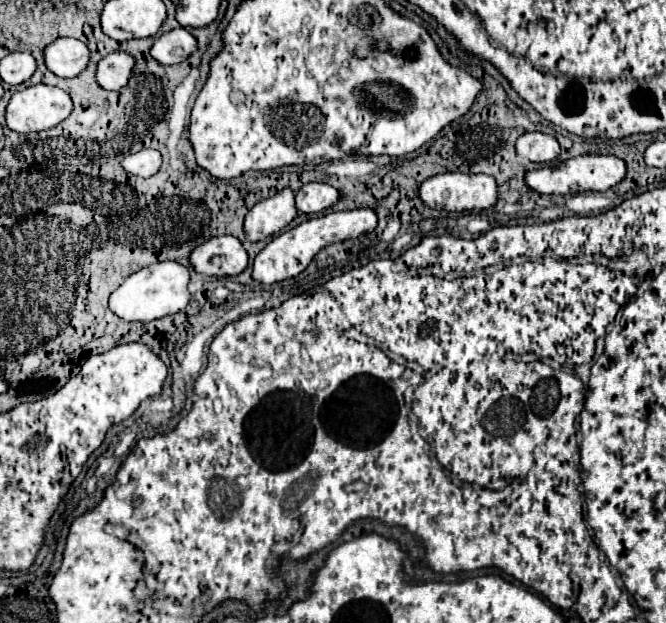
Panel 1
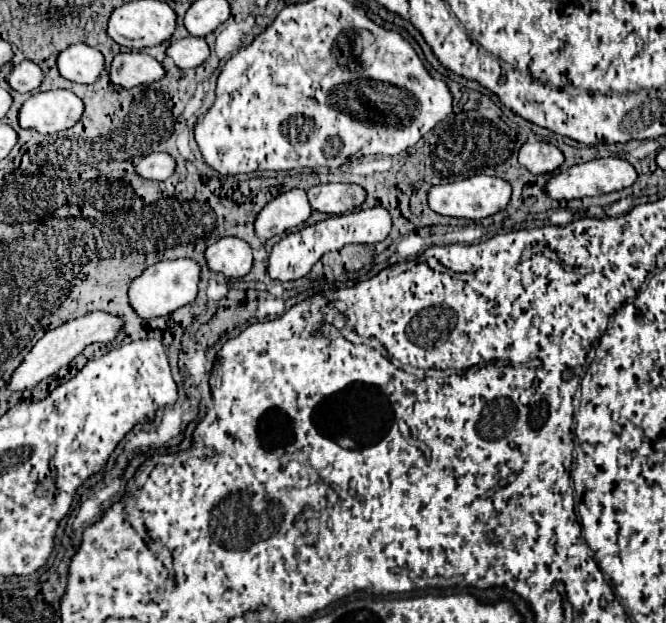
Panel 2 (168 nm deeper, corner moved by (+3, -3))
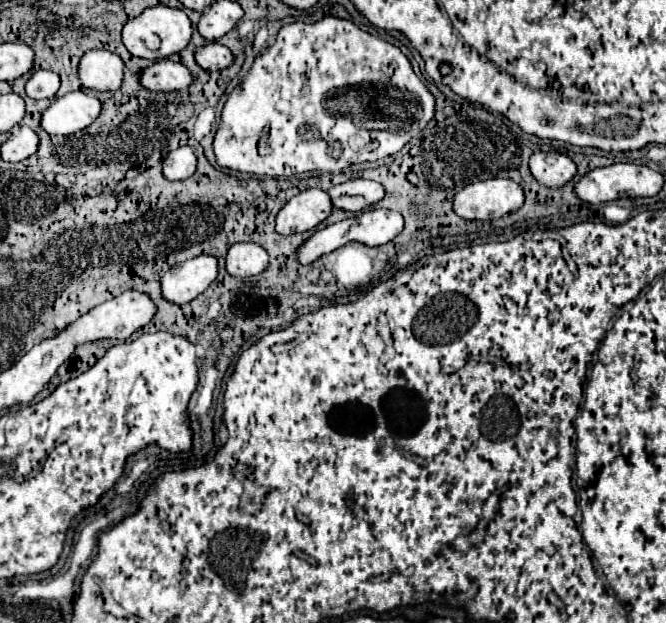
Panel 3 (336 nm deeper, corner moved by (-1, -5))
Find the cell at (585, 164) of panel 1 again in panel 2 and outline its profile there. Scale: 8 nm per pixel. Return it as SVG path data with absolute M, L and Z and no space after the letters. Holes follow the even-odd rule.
M609 157L609 159L595 159L589 163L581 163L567 169L565 173L555 175L551 181L547 181L545 191L553 199L579 199L579 197L595 197L611 191L621 191L625 187L631 187L635 181L637 181L637 171L631 163L627 163L625 159Z

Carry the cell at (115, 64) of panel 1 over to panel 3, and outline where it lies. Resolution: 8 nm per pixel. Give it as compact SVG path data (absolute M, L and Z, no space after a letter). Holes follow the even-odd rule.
M159 59L139 73L139 83L149 91L179 91L193 81L189 69L171 59Z

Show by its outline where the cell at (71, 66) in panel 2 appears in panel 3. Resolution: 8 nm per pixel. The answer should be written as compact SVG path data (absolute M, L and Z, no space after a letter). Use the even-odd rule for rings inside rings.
M93 49L87 51L79 61L79 79L83 87L93 91L117 89L123 81L123 61L111 51Z

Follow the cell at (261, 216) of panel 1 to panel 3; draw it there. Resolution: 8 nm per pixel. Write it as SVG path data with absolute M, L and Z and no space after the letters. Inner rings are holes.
M307 189L291 197L277 213L275 231L279 235L293 235L311 231L331 213L331 199L321 189Z

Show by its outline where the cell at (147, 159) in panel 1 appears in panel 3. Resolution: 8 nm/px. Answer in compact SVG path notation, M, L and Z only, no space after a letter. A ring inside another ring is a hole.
M179 147L167 155L163 161L163 177L169 181L179 181L187 179L195 173L197 167L197 157L191 147Z

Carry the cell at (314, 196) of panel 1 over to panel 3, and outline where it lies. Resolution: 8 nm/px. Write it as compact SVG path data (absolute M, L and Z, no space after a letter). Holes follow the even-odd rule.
M351 179L347 183L331 187L327 193L335 209L351 211L351 213L357 213L357 211L363 211L365 207L375 205L385 195L383 185L367 179Z

